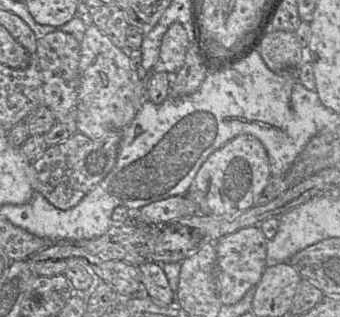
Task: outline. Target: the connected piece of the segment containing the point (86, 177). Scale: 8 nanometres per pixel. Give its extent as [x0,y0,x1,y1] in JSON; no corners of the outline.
[29,132,122,209]

